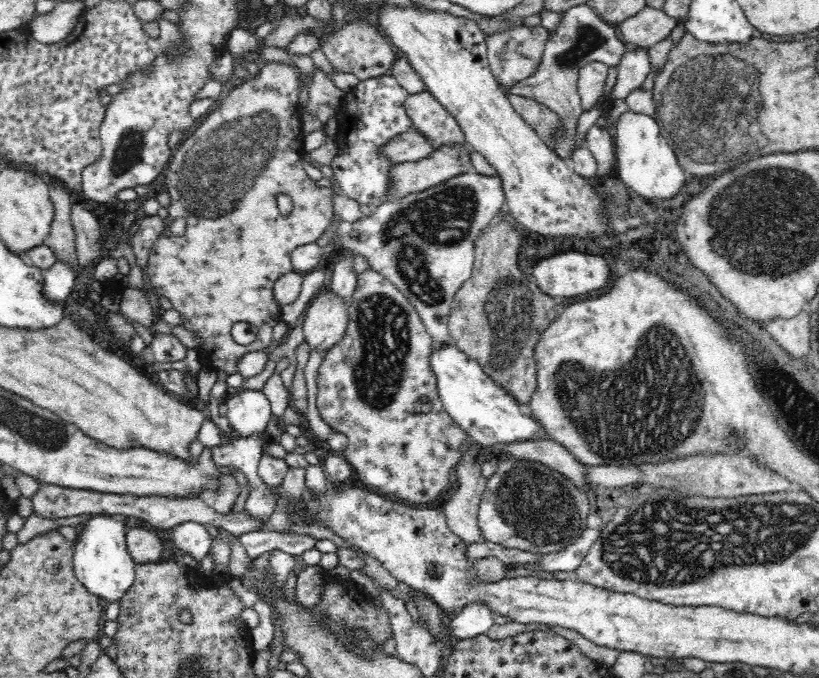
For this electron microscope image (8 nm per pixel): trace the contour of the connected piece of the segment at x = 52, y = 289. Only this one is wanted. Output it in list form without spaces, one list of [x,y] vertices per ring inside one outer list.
[[[57,260],[53,266],[41,270],[41,273],[44,275],[42,293],[50,303],[65,301],[70,296],[74,288],[76,273],[69,264]]]

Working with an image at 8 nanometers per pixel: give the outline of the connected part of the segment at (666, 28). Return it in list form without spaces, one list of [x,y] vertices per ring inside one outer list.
[[[644,6],[638,14],[626,18],[619,25],[626,42],[648,49],[668,38],[677,23],[676,19],[668,16],[662,9]]]

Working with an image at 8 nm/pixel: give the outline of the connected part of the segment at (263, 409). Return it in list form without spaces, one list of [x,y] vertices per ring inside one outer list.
[[[243,389],[240,394],[236,394],[227,400],[226,415],[233,436],[237,438],[248,438],[252,434],[263,434],[266,432],[266,426],[268,426],[270,418],[272,418],[271,402],[260,390]]]

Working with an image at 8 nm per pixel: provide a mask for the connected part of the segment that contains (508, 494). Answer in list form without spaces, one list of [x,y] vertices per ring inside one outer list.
[[[510,457],[495,465],[496,471],[486,478],[477,516],[485,539],[542,555],[560,552],[581,537],[590,503],[570,479],[538,461]]]

